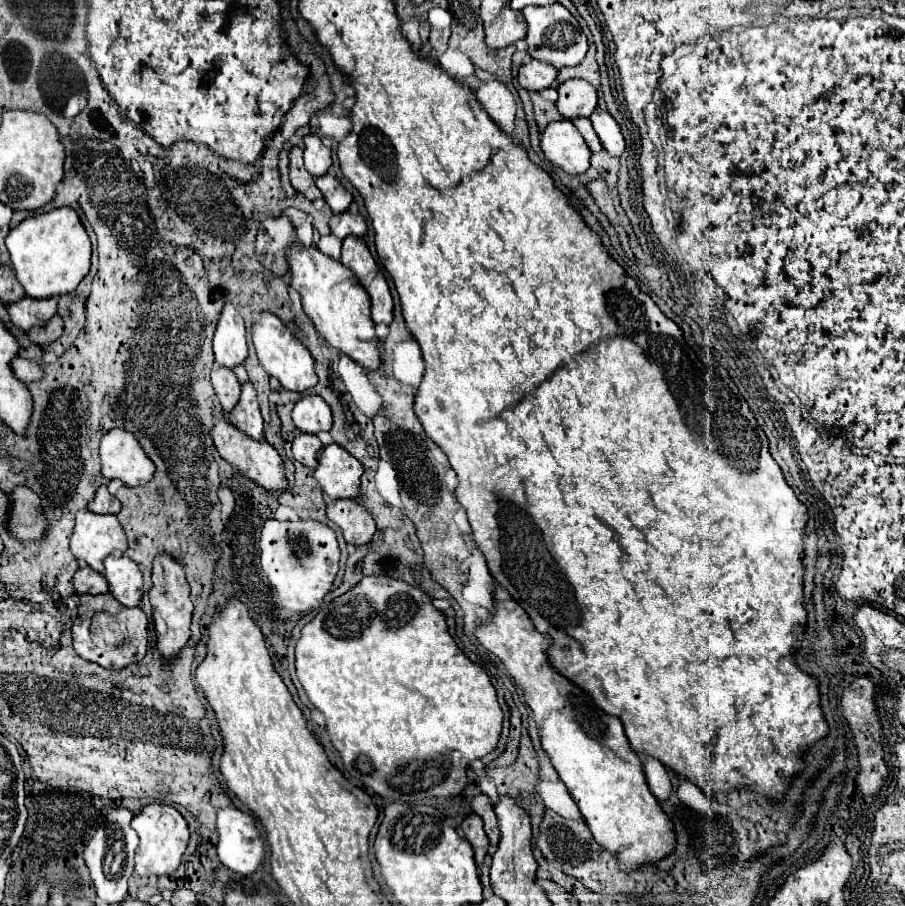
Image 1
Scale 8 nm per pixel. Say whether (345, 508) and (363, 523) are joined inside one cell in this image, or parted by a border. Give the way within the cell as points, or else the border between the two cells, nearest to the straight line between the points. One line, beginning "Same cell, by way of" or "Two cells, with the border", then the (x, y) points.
Same cell, by way of (356, 511)

